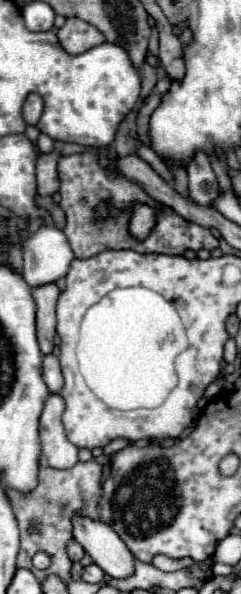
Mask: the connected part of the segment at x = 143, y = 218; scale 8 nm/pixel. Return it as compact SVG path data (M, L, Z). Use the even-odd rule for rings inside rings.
M135 205L131 215L131 225L129 225L131 235L137 239L145 239L153 225L155 225L155 209L147 205Z

